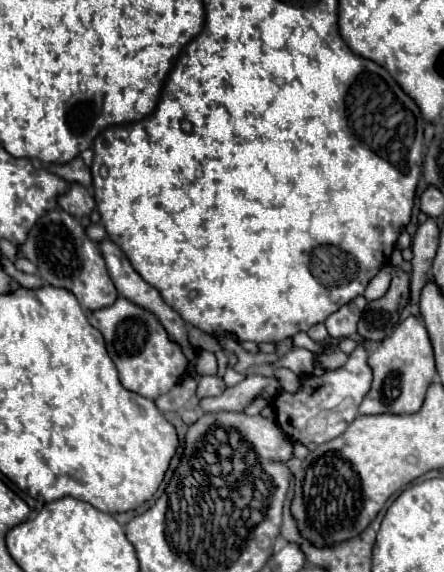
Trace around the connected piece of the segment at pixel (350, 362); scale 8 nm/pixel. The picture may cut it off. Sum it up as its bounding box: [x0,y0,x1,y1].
[273,345,371,443]

